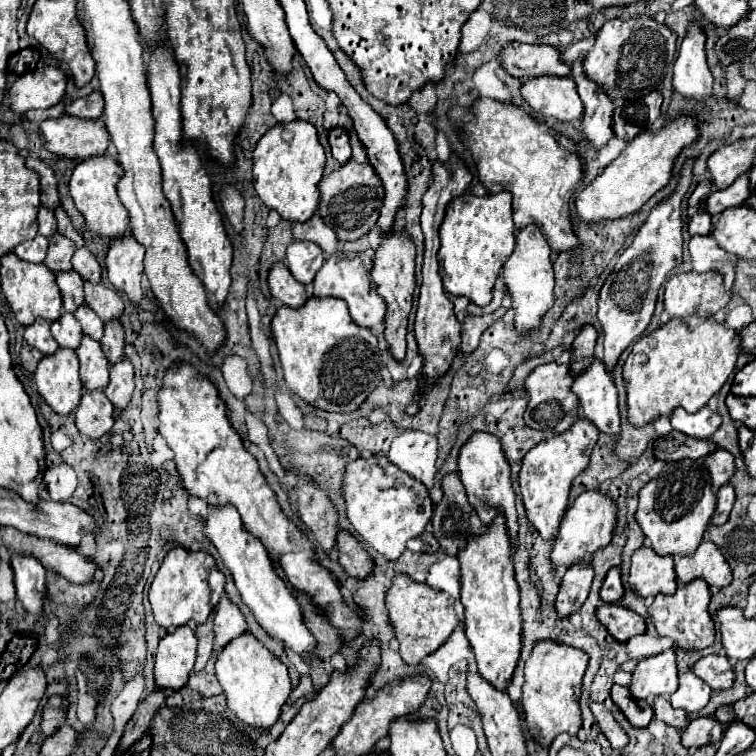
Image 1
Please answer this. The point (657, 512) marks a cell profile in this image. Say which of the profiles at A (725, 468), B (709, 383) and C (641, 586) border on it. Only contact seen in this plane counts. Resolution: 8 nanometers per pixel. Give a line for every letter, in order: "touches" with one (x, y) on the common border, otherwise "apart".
A: touches (709, 475)
B: apart
C: touches (660, 554)

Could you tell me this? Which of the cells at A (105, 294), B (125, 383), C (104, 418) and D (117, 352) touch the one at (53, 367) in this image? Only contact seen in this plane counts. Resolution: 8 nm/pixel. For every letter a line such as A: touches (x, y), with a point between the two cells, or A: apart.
A: apart
B: apart
C: touches (79, 402)
D: apart

